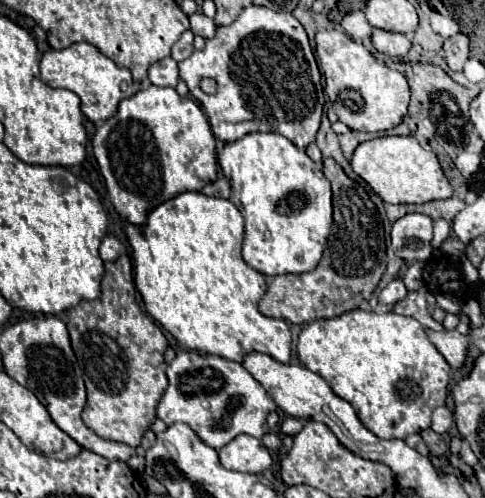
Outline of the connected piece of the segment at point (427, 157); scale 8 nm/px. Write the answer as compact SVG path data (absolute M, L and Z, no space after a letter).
M412 135L378 137L372 141L364 141L356 147L350 165L354 173L360 175L374 189L374 193L380 195L384 203L428 203L434 199L452 197L452 185L448 183L436 155L432 151L422 149Z

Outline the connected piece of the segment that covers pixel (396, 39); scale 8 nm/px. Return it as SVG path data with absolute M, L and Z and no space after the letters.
M374 29L372 33L372 43L374 47L390 57L402 57L410 51L412 41L406 35L400 33L390 33L390 31L382 31L382 29Z

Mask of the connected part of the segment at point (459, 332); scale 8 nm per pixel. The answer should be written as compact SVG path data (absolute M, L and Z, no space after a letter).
M458 323L454 329L442 329L432 333L430 341L434 347L444 355L444 359L454 367L460 369L464 359L466 359L466 349L468 349L468 323Z

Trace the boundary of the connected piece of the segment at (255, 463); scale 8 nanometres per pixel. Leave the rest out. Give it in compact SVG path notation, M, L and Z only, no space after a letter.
M238 435L218 451L220 463L232 471L262 473L272 467L272 457L260 439L252 435Z

